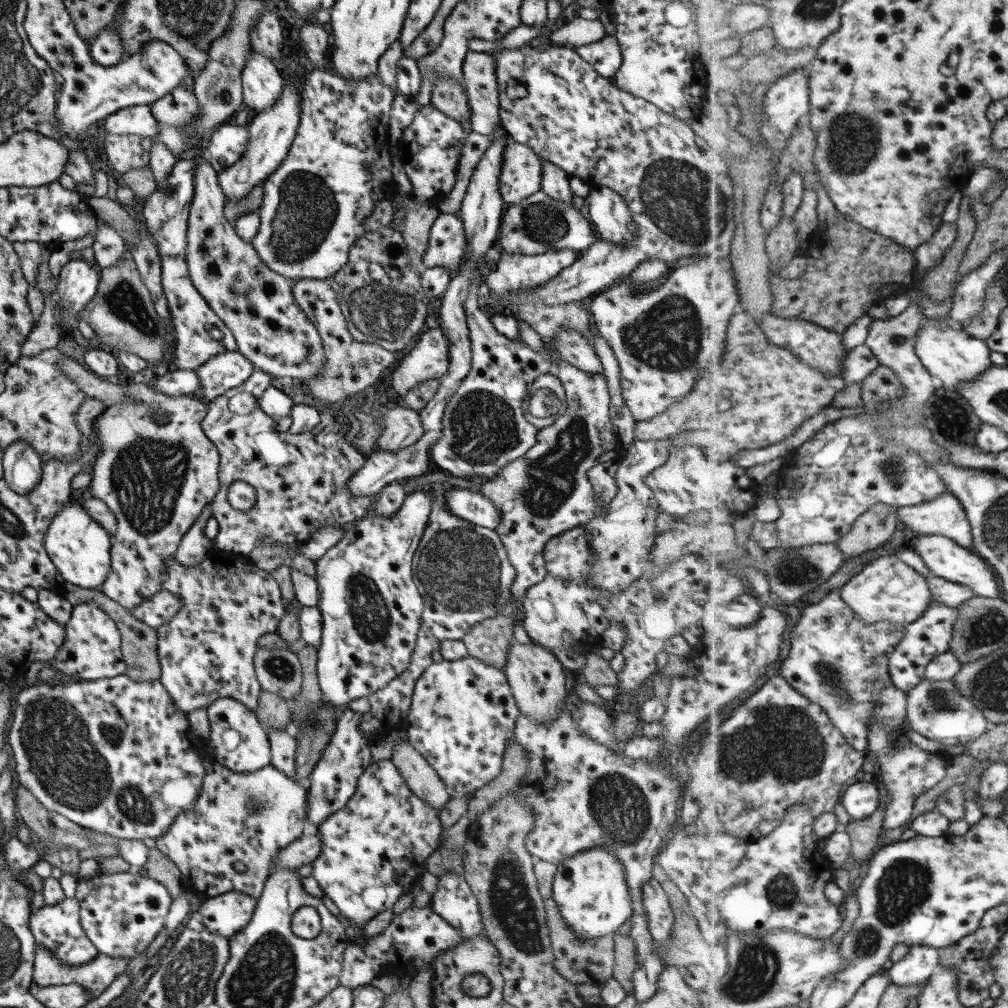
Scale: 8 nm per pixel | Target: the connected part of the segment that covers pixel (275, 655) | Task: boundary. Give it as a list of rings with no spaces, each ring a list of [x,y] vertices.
[[[259,648],[254,652],[252,666],[261,691],[278,694],[284,700],[296,698],[302,674],[295,651]]]

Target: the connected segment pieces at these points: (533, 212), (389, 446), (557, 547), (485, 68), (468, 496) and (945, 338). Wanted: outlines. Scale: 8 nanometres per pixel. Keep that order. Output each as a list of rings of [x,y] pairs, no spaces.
[[[540,190],[522,198],[517,204],[505,207],[497,236],[501,253],[524,255],[543,254],[557,249],[569,249],[579,254],[599,240],[599,233],[589,225],[580,204],[566,206],[564,202],[557,202]]]
[[[401,404],[388,409],[380,420],[382,432],[376,441],[376,450],[395,453],[412,445],[423,436],[423,424],[418,411]]]
[[[583,525],[549,538],[542,557],[546,574],[578,583],[588,583],[589,570],[595,564],[584,537]]]
[[[468,50],[462,60],[461,72],[470,106],[470,129],[479,134],[492,134],[499,119],[494,54]]]
[[[449,489],[444,492],[446,509],[457,518],[475,526],[494,530],[499,522],[498,510],[481,493],[469,489]]]
[[[926,320],[921,324],[915,341],[916,354],[922,364],[931,375],[939,377],[949,390],[957,391],[960,386],[976,381],[993,367],[992,347],[987,340],[972,337],[951,321]]]

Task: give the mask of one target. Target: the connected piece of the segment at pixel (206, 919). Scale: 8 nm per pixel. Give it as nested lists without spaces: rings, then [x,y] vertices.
[[[229,891],[201,901],[197,914],[207,932],[229,939],[246,925],[255,906],[255,898]]]

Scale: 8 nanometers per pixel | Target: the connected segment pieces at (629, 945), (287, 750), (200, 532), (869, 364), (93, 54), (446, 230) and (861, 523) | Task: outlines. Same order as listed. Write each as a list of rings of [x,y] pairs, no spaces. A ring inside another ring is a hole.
[[[612,935],[614,965],[612,977],[622,986],[626,996],[634,994],[632,974],[636,969],[636,948],[634,940],[628,935]]]
[[[264,726],[270,744],[270,766],[283,772],[285,777],[296,779],[294,771],[294,752],[296,747],[295,738],[289,736],[284,730],[276,730]]]
[[[209,502],[204,506],[202,513],[193,521],[183,538],[180,538],[178,547],[174,552],[174,559],[181,562],[183,567],[193,567],[201,562],[205,553],[213,548],[213,544],[205,538],[203,527],[207,519],[212,516]]]
[[[861,345],[850,350],[845,363],[843,363],[843,376],[847,384],[862,383],[878,367],[880,361],[873,354],[870,346]]]
[[[109,23],[87,45],[89,56],[99,66],[113,66],[125,59],[119,33]]]
[[[439,213],[428,232],[426,249],[421,258],[424,268],[443,267],[450,278],[465,263],[465,237],[460,218],[456,215]]]
[[[877,503],[863,513],[852,529],[838,542],[840,549],[849,556],[859,556],[867,550],[875,550],[897,532],[896,507]]]

